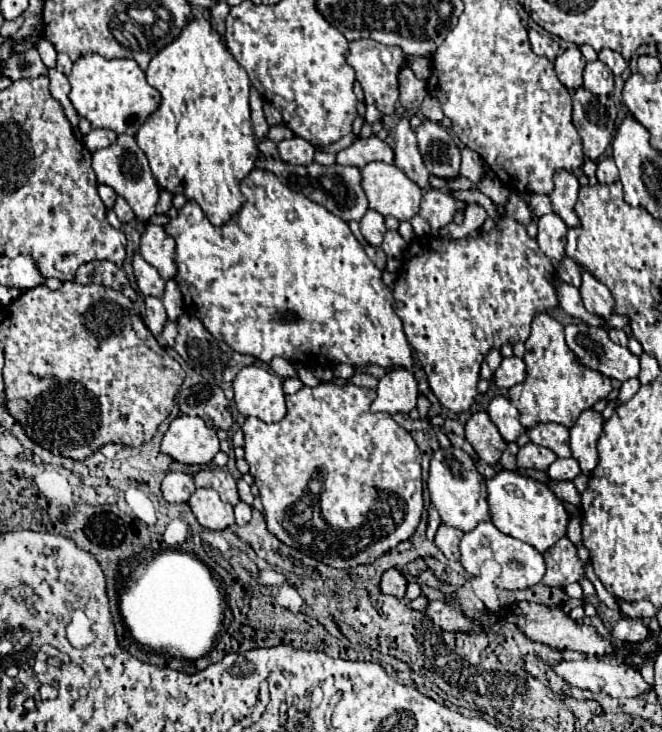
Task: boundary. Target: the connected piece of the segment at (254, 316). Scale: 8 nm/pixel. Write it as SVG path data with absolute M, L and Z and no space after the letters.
M254 169L244 177L240 181L240 193L246 197L244 205L220 227L208 221L196 201L186 201L184 207L178 209L178 215L164 225L166 233L176 241L174 281L184 297L186 313L200 319L204 329L228 343L228 347L252 355L258 361L270 363L274 357L282 357L306 367L350 363L358 369L368 365L400 365L414 371L420 391L424 393L428 381L424 371L414 367L412 347L394 311L396 301L392 289L382 281L382 269L372 263L348 225L264 169Z

